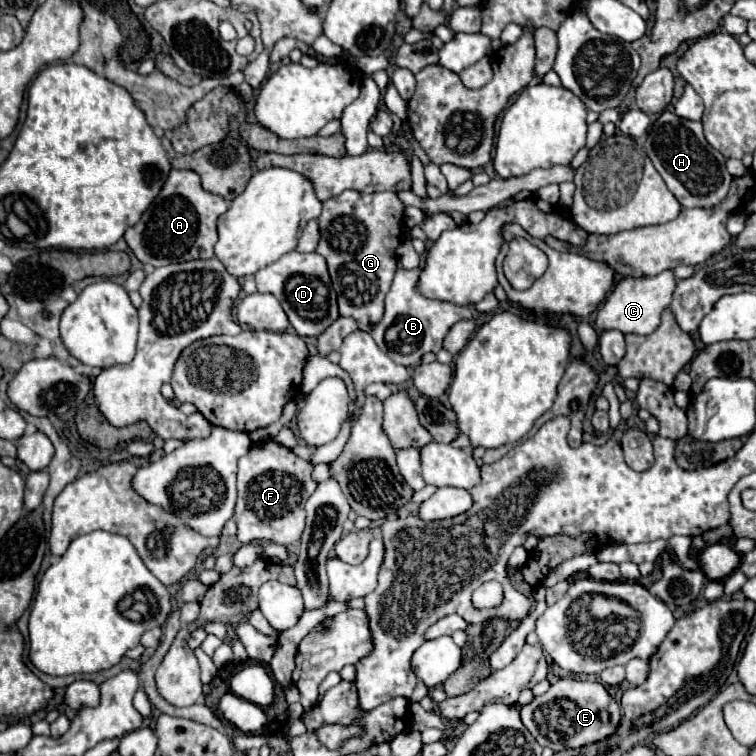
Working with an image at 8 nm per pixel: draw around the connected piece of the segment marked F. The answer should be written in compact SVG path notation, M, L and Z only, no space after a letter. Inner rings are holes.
M273 440L255 444L249 454L239 460L237 506L233 520L241 544L267 540L281 546L295 546L299 542L305 528L305 500L317 488L311 480L311 468L309 462Z

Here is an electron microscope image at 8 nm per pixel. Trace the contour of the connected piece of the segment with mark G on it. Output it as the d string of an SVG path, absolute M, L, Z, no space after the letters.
M345 190L323 202L319 216L321 238L315 252L327 260L341 316L351 316L361 326L377 324L383 316L383 298L397 270L395 250L401 242L403 208L395 192L361 194Z

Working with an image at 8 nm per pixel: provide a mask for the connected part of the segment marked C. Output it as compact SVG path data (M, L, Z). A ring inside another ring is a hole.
M671 270L647 278L623 278L599 308L595 324L603 332L619 330L623 334L643 334L643 336L651 334L659 326L661 312L671 304L673 290L675 290L675 276Z

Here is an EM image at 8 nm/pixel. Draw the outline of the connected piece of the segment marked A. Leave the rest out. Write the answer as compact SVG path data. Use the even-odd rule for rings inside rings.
M171 170L163 190L141 216L141 220L125 232L125 242L139 262L151 266L167 266L173 262L207 260L213 256L217 242L217 218L227 212L227 200L205 192L199 176L191 170Z

